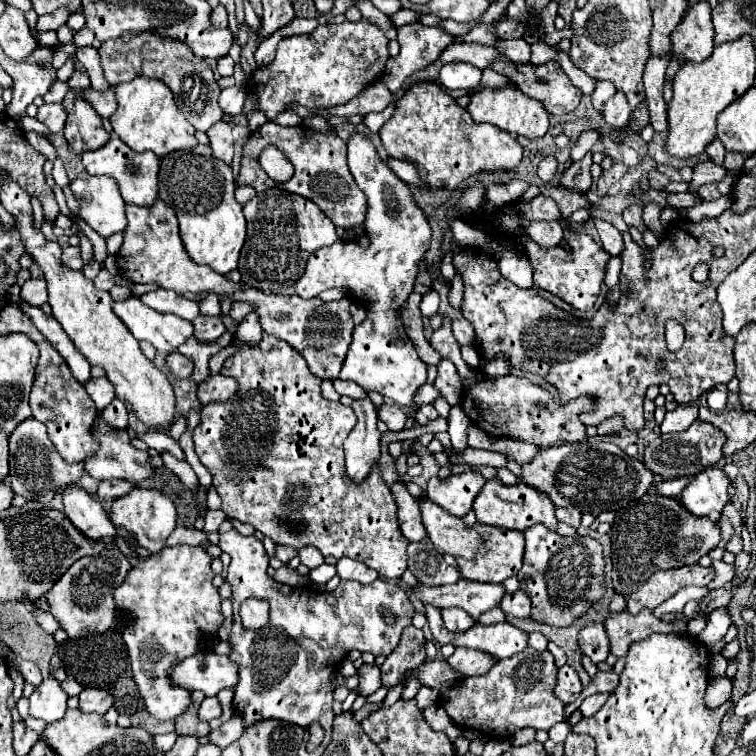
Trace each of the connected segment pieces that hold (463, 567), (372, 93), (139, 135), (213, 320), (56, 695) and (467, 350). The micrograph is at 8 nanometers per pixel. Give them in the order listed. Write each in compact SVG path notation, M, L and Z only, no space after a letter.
M429 498L419 500L421 504L421 514L423 514L423 524L427 528L427 534L431 542L443 550L445 554L451 554L457 564L459 572L465 580L471 582L503 582L509 576L515 576L521 570L523 564L523 534L521 532L505 532L501 528L485 526L485 524L473 524L467 526L463 524L461 518L445 512L441 506L433 504Z
M383 82L369 84L369 88L361 90L359 96L349 100L345 106L333 108L331 116L353 116L353 114L365 116L369 112L381 112L381 110L385 110L393 102L393 98L395 96L385 88Z
M137 76L131 82L117 84L117 110L113 112L111 128L113 132L135 152L145 152L151 150L159 158L177 152L177 150L187 150L197 144L195 138L195 128L187 122L187 118L177 110L173 92L161 84L161 80L147 78L147 76Z
M197 316L193 320L193 336L203 342L203 344L211 344L215 340L219 340L225 334L225 326L221 322L221 318L217 316Z
M47 678L31 694L29 714L33 718L41 718L45 722L57 722L57 720L61 720L65 716L67 698L69 696L61 688L61 684L55 678Z
M473 345L462 346L461 355L470 368L476 369L480 366L481 358L475 346Z

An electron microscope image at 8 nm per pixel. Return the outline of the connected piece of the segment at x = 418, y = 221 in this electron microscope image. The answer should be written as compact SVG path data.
M353 134L349 140L347 164L353 180L367 196L365 230L369 246L361 248L359 242L337 240L335 244L313 252L305 274L295 284L295 292L301 298L315 298L323 290L343 288L349 298L367 306L367 318L353 330L353 342L339 378L357 382L365 392L377 390L395 404L413 406L415 392L427 382L427 366L419 360L413 342L403 328L399 310L413 292L419 264L429 250L431 226L423 210L415 204L409 186L381 162L371 140Z

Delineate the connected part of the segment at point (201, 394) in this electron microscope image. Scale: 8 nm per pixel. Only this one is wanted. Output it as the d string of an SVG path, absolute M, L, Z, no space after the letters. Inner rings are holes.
M217 374L217 376L209 376L207 380L199 382L197 398L199 398L201 406L207 406L211 402L225 402L235 392L237 392L237 382L233 378L229 378L229 376Z

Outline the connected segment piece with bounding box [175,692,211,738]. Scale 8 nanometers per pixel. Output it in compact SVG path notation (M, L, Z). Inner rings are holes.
M191 692L191 706L175 720L175 732L179 736L197 736L197 738L201 738L201 736L209 734L209 730L211 730L209 724L201 722L197 718L197 710L199 710L203 698L205 698L203 692Z

